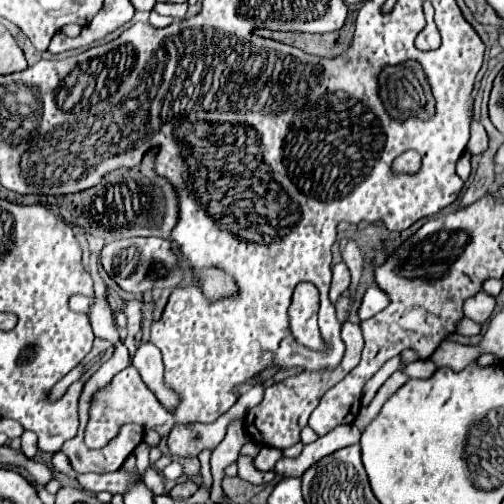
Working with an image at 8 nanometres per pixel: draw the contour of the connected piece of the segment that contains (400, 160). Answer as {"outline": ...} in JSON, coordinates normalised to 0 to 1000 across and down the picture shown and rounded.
{"outline":[[[804,300],[780,319],[780,343],[827,343],[835,312],[827,300]]]}

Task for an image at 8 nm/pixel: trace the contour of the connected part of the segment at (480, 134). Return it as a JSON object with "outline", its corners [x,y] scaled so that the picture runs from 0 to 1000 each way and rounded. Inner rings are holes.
{"outline":[[[935,240],[935,276],[927,288],[927,300],[935,308],[954,308],[966,296],[966,264],[950,240]]]}

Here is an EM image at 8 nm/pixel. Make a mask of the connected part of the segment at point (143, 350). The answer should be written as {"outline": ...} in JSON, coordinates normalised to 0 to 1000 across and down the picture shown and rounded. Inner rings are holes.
{"outline":[[[284,681],[264,712],[264,728],[272,728],[284,756],[310,784],[317,800],[333,810],[333,802],[353,802],[353,784],[325,760],[325,720],[319,700],[304,681]]]}

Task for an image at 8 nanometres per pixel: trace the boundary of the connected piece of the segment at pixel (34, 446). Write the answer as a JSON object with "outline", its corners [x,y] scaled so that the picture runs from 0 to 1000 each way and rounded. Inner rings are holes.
{"outline":[[[50,855],[50,859],[42,863],[42,895],[60,911],[71,905],[75,897],[75,869],[69,859]]]}

